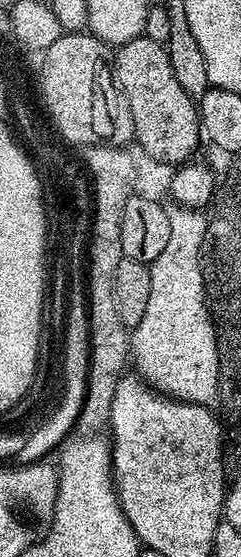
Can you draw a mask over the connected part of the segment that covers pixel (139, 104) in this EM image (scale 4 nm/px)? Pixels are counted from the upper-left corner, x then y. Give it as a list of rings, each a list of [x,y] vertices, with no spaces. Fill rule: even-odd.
[[[139,35],[132,41],[118,45],[113,56],[115,66],[115,79],[119,82],[119,87],[123,89],[123,96],[127,99],[127,109],[131,112],[135,136],[144,153],[155,160],[179,166],[190,161],[196,154],[195,147],[201,144],[201,125],[199,123],[199,110],[196,101],[191,100],[189,93],[183,89],[183,84],[179,81],[179,76],[175,73],[175,68],[171,65],[171,56],[164,45],[153,42],[153,38]]]

